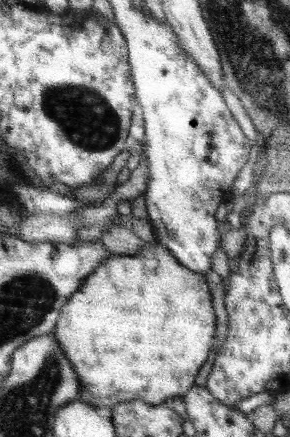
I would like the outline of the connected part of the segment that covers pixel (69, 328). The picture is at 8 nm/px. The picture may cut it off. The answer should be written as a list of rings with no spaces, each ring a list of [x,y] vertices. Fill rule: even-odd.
[[[157,242],[147,243],[135,255],[114,255],[108,259],[103,259],[99,266],[82,281],[77,292],[74,292],[62,306],[53,332],[57,337],[57,343],[61,345],[65,357],[73,365],[73,371],[75,371],[75,375],[79,379],[77,400],[91,404],[95,408],[106,407],[113,410],[117,403],[135,399],[144,400],[152,405],[160,405],[169,398],[184,396],[195,385],[195,378],[197,378],[199,369],[209,358],[209,352],[211,352],[216,338],[216,317],[205,274],[189,270],[177,261],[165,245]]]

